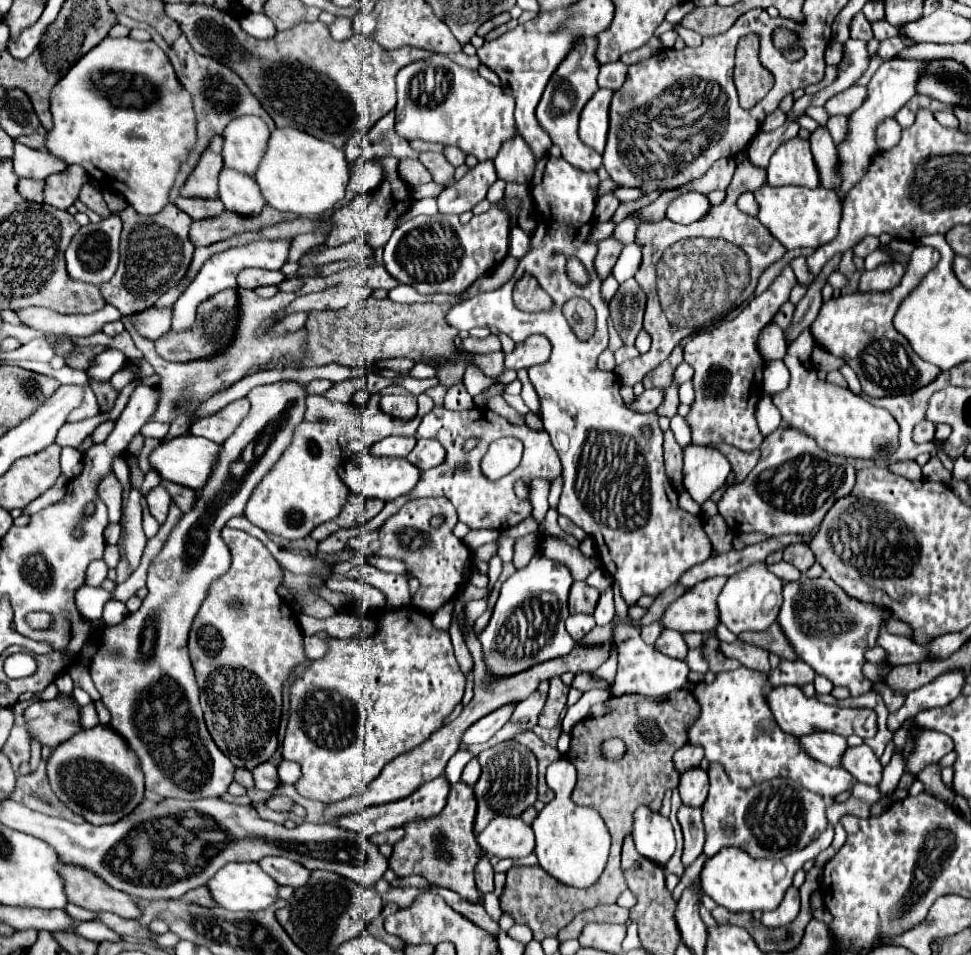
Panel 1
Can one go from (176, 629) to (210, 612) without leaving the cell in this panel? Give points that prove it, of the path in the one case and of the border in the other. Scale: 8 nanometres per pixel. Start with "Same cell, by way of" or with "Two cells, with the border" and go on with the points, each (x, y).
Two cells, with the border (208, 593), (204, 598), (203, 604), (200, 606), (199, 612), (196, 614), (195, 620), (192, 622), (192, 627), (188, 634), (188, 646)

